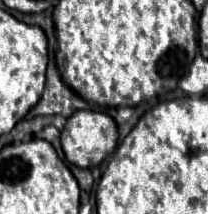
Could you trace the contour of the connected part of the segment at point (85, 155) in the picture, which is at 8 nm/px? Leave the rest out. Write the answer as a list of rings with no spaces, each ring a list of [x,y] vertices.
[[[79,110],[61,130],[61,146],[71,164],[97,166],[117,148],[115,120],[105,112]]]

